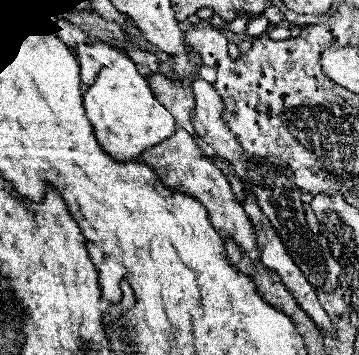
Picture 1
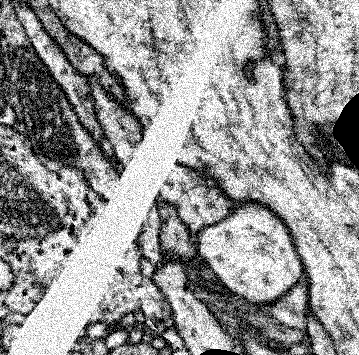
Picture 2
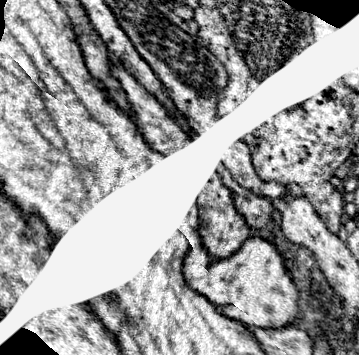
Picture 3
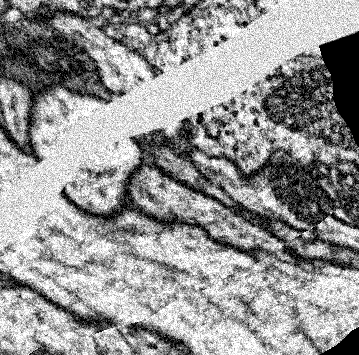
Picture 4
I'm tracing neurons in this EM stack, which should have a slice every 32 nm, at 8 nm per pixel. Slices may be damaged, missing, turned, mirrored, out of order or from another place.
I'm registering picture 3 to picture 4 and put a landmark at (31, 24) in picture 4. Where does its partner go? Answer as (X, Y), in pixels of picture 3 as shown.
(348, 311)

